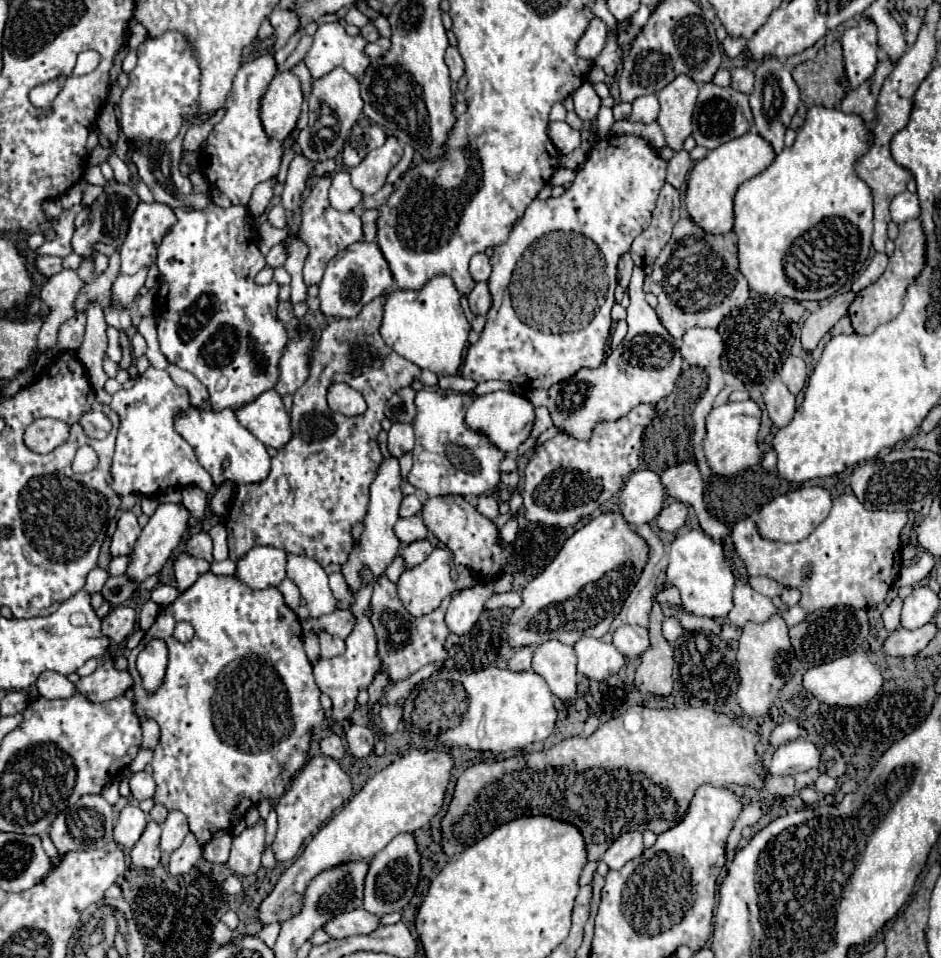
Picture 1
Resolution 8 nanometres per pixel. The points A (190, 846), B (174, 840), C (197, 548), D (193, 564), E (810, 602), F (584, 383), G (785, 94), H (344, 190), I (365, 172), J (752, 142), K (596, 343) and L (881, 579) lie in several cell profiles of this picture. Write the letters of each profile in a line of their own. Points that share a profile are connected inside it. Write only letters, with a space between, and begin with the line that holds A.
A
B
C
D
E L
F
G
H
I
J
K

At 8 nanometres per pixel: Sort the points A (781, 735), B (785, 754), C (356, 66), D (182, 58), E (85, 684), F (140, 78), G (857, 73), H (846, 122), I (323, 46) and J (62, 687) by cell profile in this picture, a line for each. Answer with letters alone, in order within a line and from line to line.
A
B
C I
D F
E
G
H
J

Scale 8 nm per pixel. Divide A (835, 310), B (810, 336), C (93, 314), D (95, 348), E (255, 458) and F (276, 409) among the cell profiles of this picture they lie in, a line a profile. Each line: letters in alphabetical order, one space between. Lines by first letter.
A B
C D
E
F

